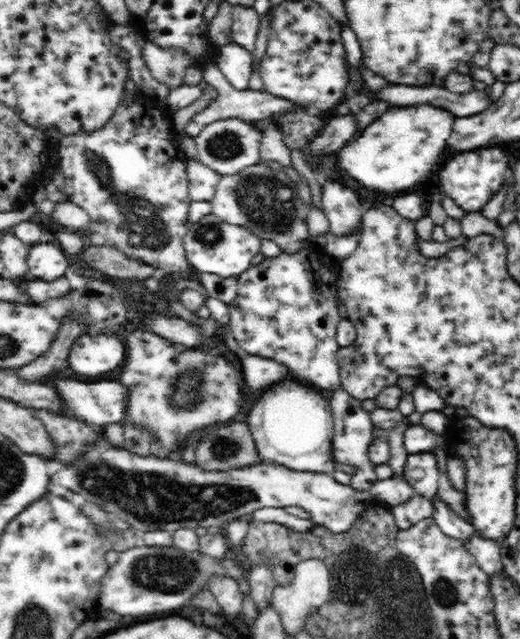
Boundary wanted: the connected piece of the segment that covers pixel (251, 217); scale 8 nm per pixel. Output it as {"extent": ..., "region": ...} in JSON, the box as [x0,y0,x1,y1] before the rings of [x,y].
{"extent":[210,164,312,254],"region":[[[257,164],[237,174],[222,175],[210,203],[212,214],[224,223],[243,226],[262,239],[273,240],[282,252],[293,254],[312,247],[306,223],[307,207],[299,198],[297,183],[284,171]]]}

